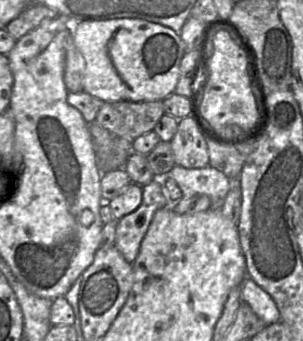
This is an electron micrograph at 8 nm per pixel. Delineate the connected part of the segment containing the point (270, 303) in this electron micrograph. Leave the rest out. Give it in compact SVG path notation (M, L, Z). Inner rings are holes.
M248 276L241 284L240 300L249 305L266 325L281 322L273 298Z

